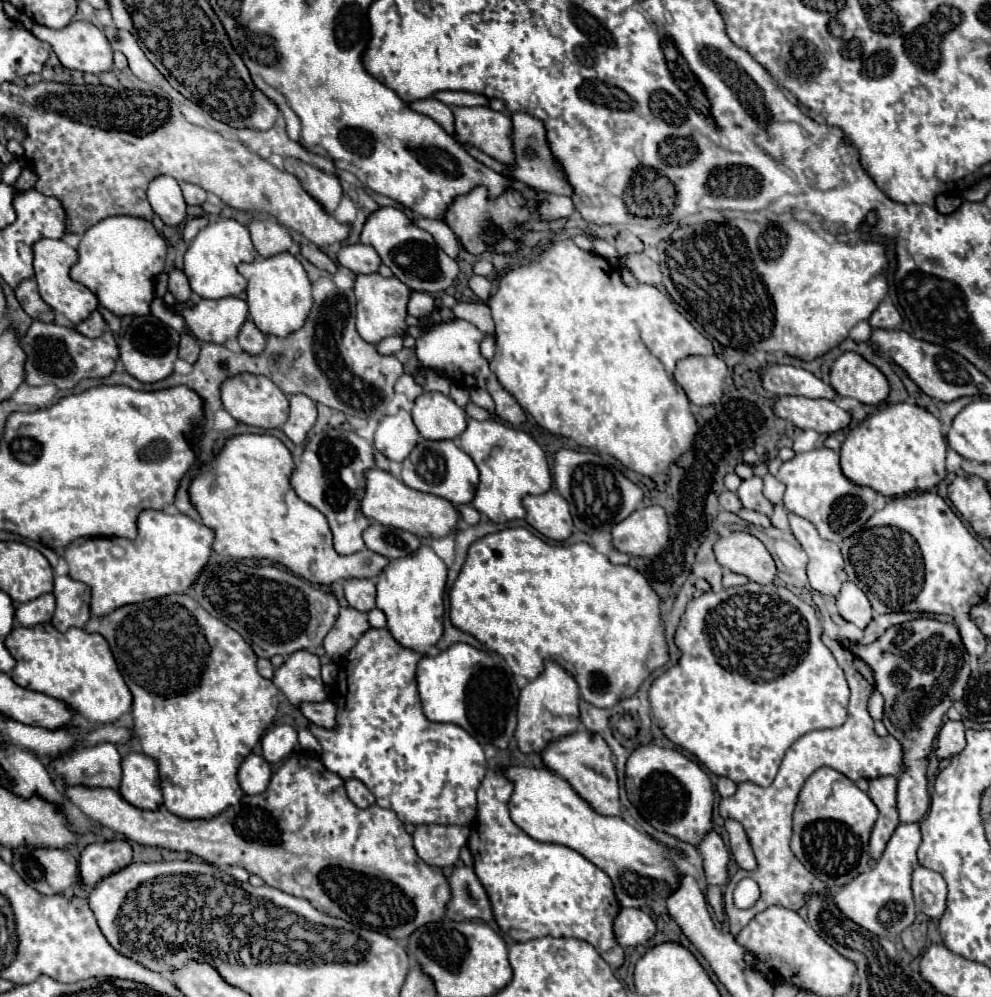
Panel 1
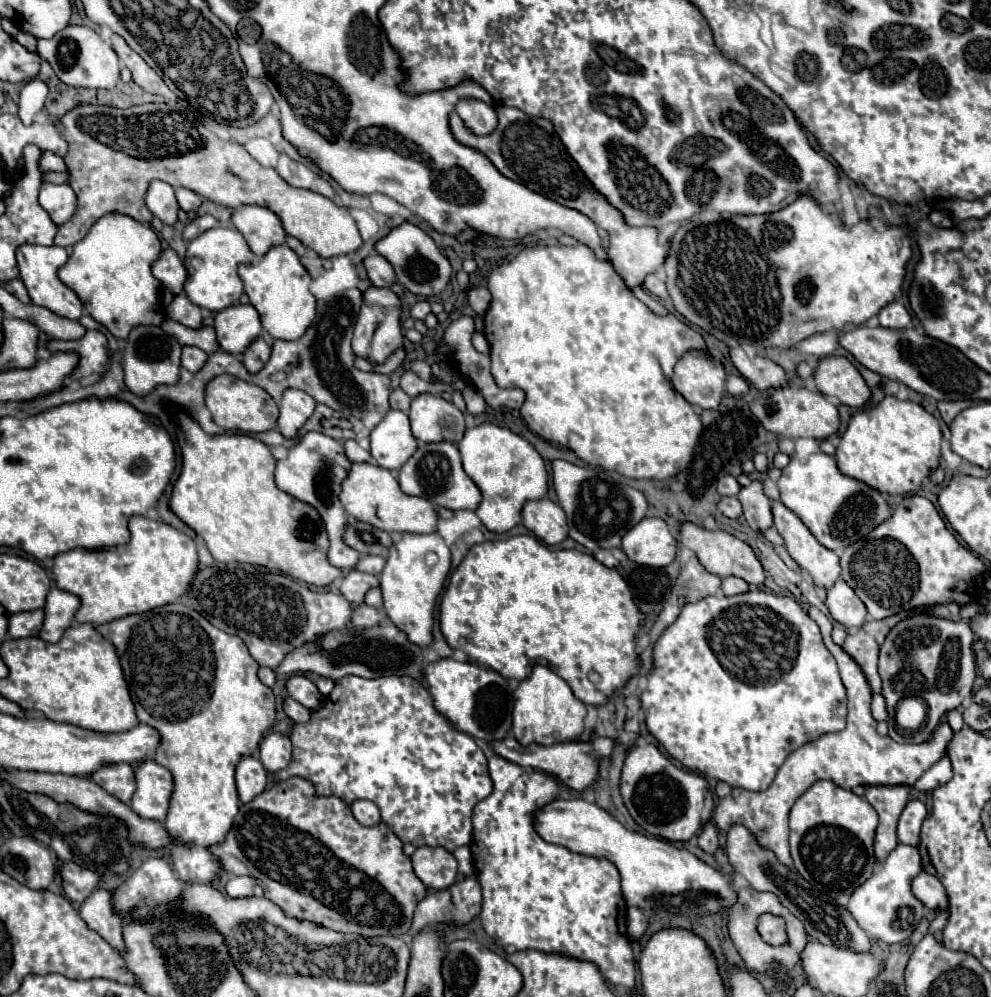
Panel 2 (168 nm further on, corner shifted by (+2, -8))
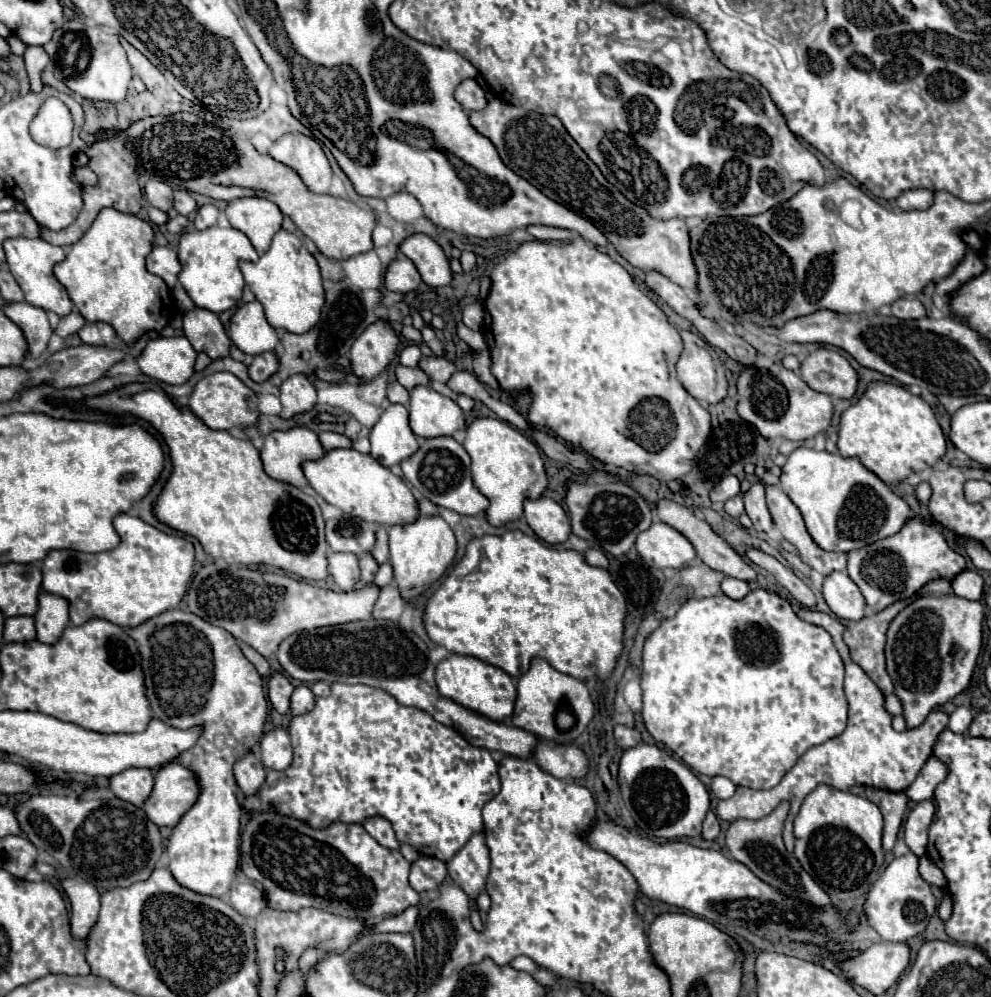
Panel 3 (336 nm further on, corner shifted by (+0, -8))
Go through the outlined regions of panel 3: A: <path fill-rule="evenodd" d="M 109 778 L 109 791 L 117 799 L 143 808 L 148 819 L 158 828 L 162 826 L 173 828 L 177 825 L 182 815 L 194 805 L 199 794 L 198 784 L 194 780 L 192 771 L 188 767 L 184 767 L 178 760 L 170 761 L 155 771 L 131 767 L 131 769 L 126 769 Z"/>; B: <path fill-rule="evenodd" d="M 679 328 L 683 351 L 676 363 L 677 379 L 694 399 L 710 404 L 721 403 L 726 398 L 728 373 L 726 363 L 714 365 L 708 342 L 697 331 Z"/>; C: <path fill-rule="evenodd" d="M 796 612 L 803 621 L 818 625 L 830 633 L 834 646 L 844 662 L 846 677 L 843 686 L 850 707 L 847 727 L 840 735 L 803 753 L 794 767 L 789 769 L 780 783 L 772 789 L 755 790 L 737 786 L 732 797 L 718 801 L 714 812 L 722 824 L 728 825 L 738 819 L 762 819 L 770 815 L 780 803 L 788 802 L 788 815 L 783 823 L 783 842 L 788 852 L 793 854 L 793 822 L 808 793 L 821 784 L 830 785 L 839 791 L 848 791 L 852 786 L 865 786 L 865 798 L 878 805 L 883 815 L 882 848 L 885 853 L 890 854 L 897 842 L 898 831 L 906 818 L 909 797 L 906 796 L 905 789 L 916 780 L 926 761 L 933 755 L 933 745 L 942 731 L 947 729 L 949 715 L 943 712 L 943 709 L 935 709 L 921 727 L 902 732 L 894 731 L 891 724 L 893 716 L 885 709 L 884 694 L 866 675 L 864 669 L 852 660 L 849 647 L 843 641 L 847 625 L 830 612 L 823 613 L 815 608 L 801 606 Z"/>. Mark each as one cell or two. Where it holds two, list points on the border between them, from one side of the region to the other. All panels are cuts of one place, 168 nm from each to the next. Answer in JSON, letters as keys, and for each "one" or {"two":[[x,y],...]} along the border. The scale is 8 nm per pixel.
{"A":{"two":[[154,771],[152,773],[153,785],[142,803],[143,807]]},"B":"one","C":{"two":[[865,786],[885,789],[904,791]]}}

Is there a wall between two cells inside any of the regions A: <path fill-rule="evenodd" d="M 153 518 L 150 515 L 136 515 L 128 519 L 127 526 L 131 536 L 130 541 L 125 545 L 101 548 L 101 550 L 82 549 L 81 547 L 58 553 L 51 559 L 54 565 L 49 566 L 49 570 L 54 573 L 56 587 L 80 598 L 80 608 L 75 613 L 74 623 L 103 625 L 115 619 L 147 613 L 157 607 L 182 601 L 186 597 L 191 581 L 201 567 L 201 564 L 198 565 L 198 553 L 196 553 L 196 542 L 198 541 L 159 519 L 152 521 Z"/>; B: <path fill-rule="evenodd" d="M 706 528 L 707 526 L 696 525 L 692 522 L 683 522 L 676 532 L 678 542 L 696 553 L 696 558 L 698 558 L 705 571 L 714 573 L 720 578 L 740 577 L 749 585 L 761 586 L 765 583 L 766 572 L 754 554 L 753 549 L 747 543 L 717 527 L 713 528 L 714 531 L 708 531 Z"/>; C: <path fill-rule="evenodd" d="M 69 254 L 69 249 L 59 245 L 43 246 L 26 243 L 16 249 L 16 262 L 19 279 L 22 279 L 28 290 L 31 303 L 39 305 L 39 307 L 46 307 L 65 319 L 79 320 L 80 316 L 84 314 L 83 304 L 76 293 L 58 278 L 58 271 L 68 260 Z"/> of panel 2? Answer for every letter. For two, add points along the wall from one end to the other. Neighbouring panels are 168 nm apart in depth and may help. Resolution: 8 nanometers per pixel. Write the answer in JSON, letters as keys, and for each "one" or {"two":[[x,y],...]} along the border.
{"A":"one","B":"one","C":"one"}

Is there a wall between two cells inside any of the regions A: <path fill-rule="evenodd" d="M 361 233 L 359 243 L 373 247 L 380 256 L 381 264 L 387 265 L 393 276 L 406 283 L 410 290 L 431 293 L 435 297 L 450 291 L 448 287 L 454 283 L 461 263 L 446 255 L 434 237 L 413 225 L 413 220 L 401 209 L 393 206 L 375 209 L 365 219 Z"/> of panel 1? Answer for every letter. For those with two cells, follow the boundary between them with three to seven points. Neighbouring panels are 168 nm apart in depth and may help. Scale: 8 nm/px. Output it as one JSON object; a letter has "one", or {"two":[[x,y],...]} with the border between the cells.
{"A":"one"}

